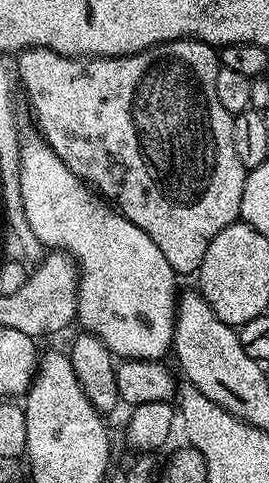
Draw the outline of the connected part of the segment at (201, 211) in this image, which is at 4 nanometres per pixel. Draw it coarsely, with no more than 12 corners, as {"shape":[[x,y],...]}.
{"shape":[[194,38],[16,78],[66,167],[175,275],[248,173]]}

